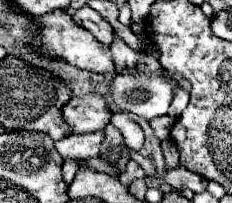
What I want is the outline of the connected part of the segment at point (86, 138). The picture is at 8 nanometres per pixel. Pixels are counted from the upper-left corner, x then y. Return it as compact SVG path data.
M104 131L68 135L60 141L56 141L56 149L64 159L84 161L88 157L98 157L100 155L100 143L104 141L104 137L106 137Z

